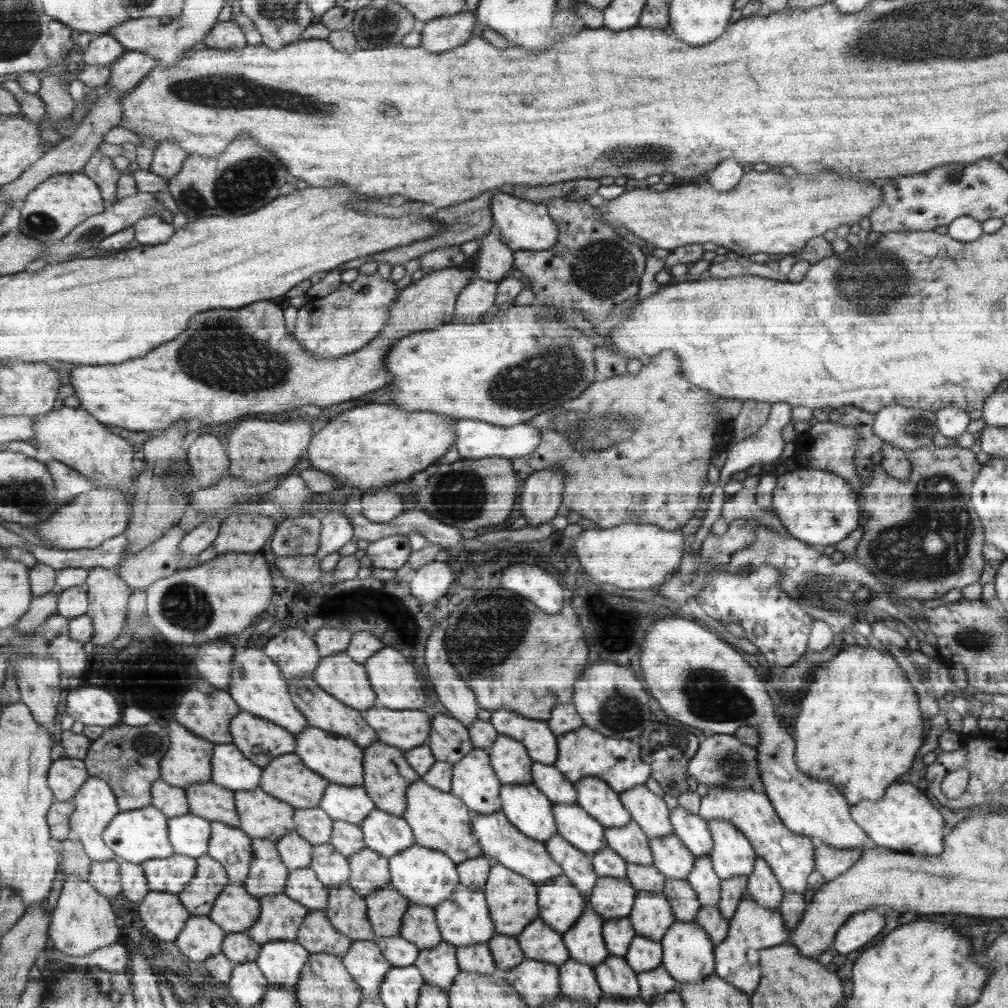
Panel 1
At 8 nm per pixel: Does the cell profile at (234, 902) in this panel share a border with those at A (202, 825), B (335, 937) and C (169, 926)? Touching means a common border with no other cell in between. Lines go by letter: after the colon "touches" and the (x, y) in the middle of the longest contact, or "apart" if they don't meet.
A: apart
B: apart
C: apart

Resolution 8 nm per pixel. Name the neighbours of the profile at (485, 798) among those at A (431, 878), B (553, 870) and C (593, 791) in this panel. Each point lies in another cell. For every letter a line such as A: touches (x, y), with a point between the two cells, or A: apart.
A: apart
B: touches (487, 813)
C: apart

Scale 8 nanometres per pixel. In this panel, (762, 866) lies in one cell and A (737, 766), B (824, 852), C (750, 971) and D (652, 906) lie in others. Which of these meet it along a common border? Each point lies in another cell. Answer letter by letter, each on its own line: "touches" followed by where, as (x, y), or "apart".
A: apart
B: apart
C: touches (760, 904)
D: apart

